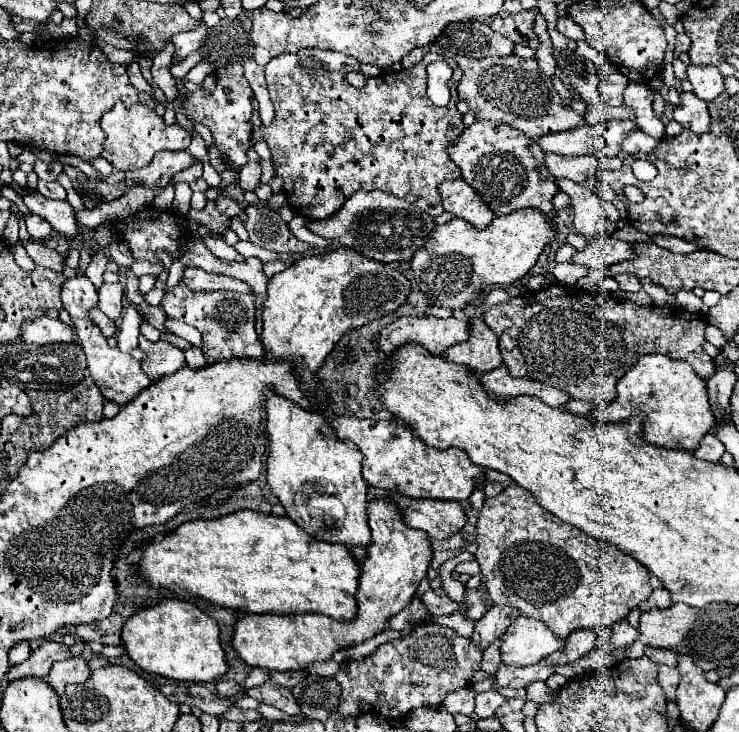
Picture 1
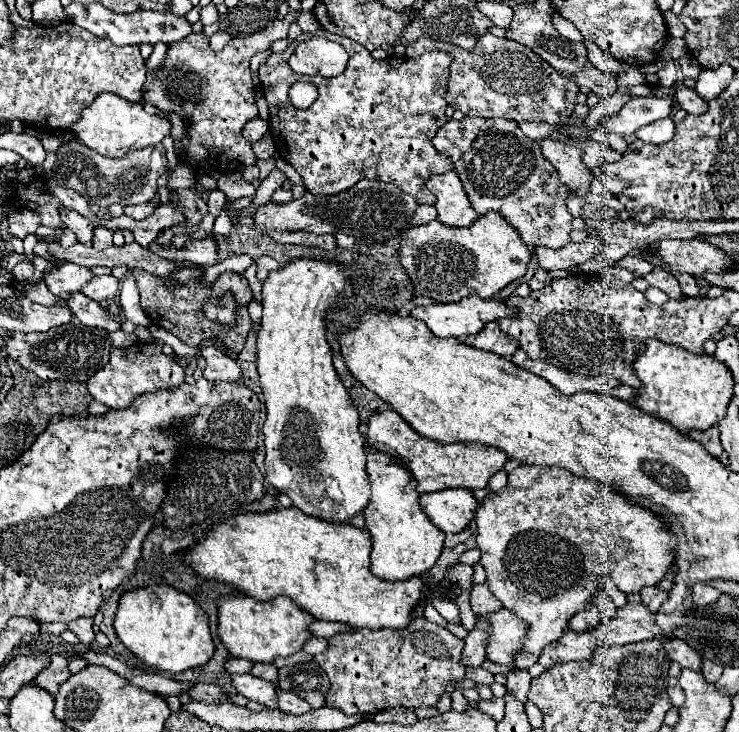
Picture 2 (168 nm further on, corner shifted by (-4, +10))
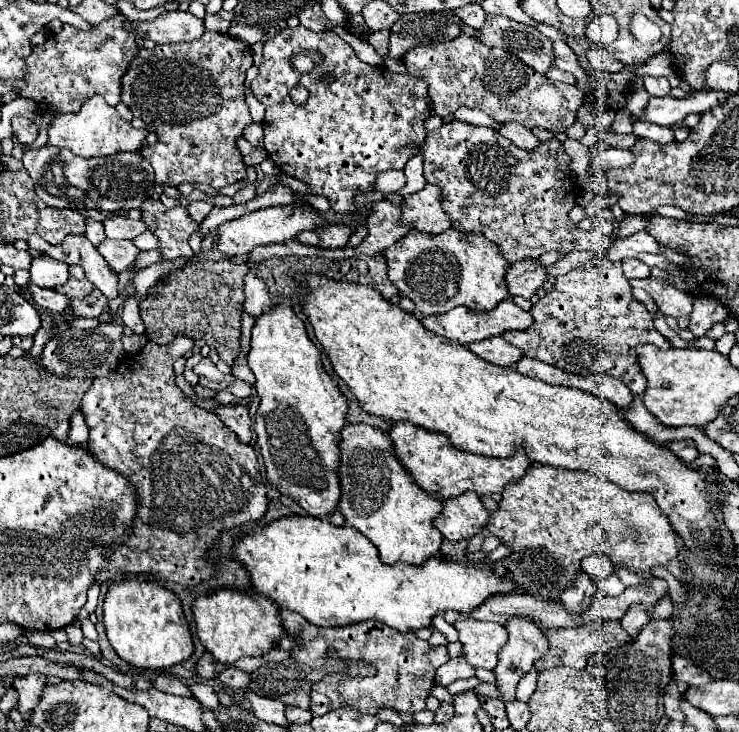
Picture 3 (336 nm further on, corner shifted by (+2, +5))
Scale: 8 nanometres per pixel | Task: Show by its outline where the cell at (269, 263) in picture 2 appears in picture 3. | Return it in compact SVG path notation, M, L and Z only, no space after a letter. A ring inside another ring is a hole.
M248 273L244 283L246 283L246 289L244 289L244 293L246 293L244 311L248 315L252 315L254 319L258 319L264 311L268 311L272 307L266 283L262 279L258 279L254 273Z

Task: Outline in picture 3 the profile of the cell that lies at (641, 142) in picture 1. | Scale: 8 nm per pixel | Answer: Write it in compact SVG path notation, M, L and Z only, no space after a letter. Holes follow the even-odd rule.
M634 121L634 133L642 139L650 139L656 143L672 143L674 141L672 127L660 127L660 125L652 125L648 121Z

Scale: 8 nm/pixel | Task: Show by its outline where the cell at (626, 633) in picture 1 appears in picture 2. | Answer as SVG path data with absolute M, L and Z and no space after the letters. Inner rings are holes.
M604 578L604 580L600 580L602 582L602 586L604 586L604 590L610 594L610 598L614 600L614 604L616 604L616 608L622 608L622 606L626 606L626 602L628 602L628 598L626 598L626 594L624 592L620 592L608 578Z

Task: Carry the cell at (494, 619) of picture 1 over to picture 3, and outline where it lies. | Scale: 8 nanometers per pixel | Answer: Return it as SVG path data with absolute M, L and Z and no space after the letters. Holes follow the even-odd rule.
M464 657L450 659L436 671L436 683L442 687L446 687L458 679L468 679L468 677L474 677L474 667L468 665L468 661L464 661Z

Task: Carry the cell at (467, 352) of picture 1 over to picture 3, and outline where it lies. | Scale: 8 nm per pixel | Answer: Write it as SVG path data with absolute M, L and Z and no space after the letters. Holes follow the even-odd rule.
M500 335L492 337L492 339L484 339L484 341L476 341L472 345L468 345L468 349L478 355L480 359L498 365L498 367L514 367L516 361L520 361L524 355L520 349L516 349L514 345L506 343Z

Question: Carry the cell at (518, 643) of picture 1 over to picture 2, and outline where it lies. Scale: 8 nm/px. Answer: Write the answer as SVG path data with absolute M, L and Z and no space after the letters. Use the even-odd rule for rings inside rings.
M504 608L488 614L490 620L490 642L488 642L488 658L496 664L512 666L518 648L522 648L522 640L526 638L526 624L518 620L512 612Z

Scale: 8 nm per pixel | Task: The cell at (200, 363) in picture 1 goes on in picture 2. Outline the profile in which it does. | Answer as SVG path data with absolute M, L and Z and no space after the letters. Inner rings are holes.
M214 346L200 348L200 354L206 360L206 368L204 368L206 380L232 380L232 382L242 380L242 372L240 372L240 366L236 364L236 360L222 354L218 348L214 348Z

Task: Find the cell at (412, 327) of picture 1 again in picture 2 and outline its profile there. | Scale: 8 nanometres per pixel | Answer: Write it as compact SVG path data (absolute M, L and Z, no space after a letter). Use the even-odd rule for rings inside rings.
M470 296L470 298L462 298L460 302L452 302L452 304L432 304L432 306L420 306L420 308L412 308L410 316L416 320L422 320L434 336L438 338L458 338L464 340L470 334L478 334L486 322L498 320L498 318L506 318L506 316L514 316L516 310L508 308L502 300L494 300L494 298L480 298L480 296Z

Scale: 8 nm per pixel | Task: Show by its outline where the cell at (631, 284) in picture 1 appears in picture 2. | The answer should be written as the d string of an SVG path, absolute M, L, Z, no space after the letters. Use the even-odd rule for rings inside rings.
M626 256L626 258L618 260L618 266L620 266L620 268L630 270L636 278L642 278L642 276L646 276L648 272L652 272L652 270L654 270L654 266L652 266L652 264L648 264L648 262L646 262L646 260L642 260L642 258L636 258L636 256Z

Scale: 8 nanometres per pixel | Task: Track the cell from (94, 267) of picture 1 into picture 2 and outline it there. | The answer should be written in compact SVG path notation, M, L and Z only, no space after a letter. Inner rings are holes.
M102 226L96 227L94 229L92 247L103 251L111 246L113 246L113 232Z

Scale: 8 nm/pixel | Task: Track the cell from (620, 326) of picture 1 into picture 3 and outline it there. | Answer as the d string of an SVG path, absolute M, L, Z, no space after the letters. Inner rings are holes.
M632 235L628 239L614 241L608 255L588 269L584 265L556 277L554 287L530 309L534 325L526 331L504 333L504 341L522 349L522 353L530 359L556 365L570 373L606 373L620 377L632 393L642 395L646 389L646 377L640 371L636 347L642 343L654 343L660 349L668 350L670 345L664 335L654 329L652 315L632 295L628 279L620 271L620 259L630 257L628 243L632 243Z

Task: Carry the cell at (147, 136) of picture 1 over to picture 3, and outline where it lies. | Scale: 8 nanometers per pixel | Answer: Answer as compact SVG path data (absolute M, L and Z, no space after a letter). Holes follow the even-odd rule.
M96 95L88 99L78 113L58 113L48 127L48 143L54 147L66 147L80 157L104 157L120 151L138 151L148 137L146 129L134 129L124 121L104 97Z

